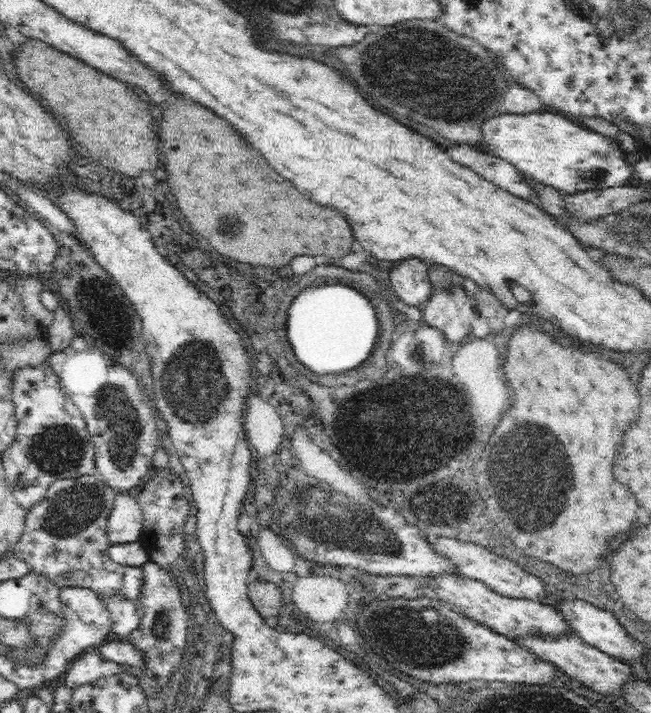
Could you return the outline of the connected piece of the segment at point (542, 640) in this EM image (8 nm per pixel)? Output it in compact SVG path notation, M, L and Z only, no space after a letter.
M527 632L520 633L513 640L516 646L523 648L529 654L534 655L542 662L547 662L554 666L562 676L566 678L574 678L582 684L586 684L588 688L594 688L598 692L610 693L613 697L620 696L619 686L624 679L630 675L628 666L624 666L622 662L609 654L602 652L594 646L590 646L584 642L578 635L566 633L536 633Z

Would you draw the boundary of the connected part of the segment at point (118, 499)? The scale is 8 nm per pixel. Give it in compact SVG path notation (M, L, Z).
M114 491L111 509L105 533L111 545L143 540L143 515L134 493Z

